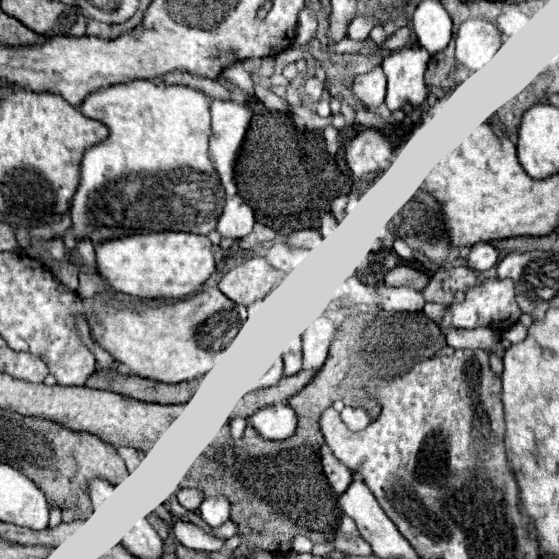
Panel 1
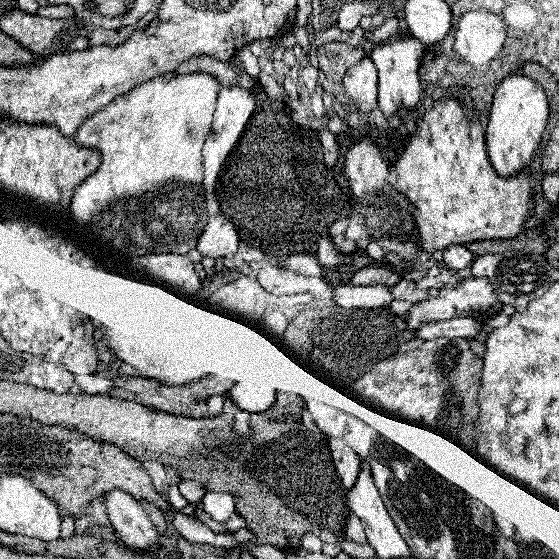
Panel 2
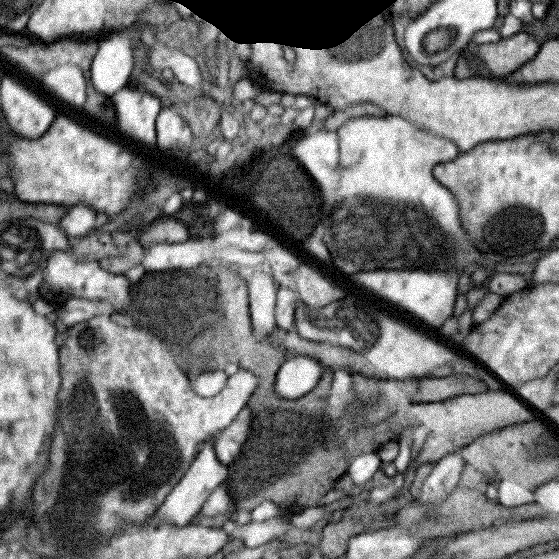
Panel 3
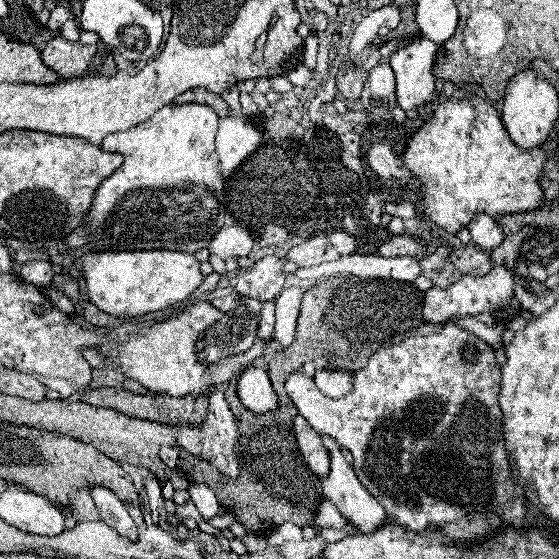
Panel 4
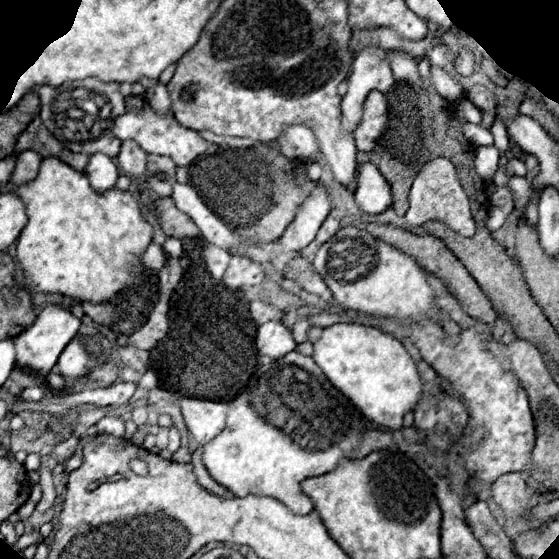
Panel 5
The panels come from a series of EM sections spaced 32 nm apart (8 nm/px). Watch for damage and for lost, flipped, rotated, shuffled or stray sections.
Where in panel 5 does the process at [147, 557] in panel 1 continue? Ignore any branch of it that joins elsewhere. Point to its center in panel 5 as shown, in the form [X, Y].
[552, 238]

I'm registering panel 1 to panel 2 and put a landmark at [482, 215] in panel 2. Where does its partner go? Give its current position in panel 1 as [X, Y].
[515, 212]

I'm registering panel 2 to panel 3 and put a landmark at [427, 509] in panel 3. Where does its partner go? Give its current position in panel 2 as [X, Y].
[143, 546]

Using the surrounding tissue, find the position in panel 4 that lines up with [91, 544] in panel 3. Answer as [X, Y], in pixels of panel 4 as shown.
[462, 557]

